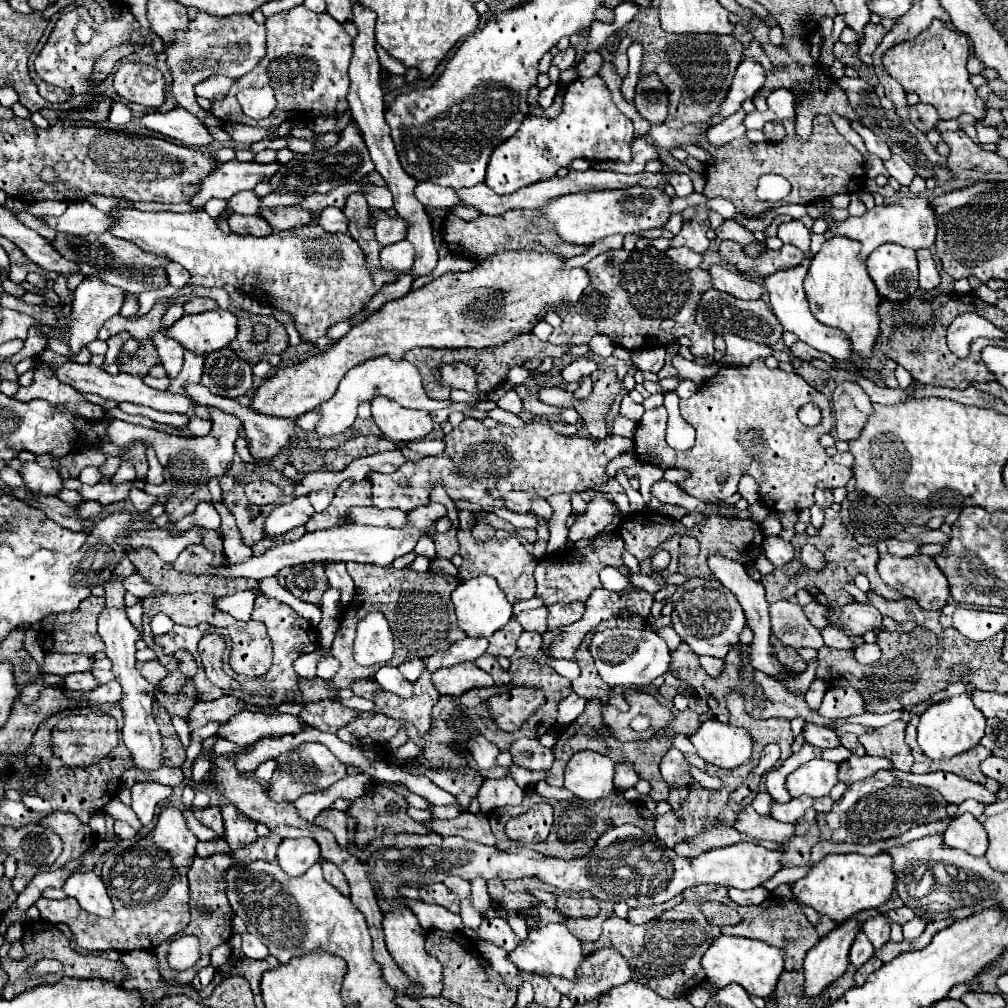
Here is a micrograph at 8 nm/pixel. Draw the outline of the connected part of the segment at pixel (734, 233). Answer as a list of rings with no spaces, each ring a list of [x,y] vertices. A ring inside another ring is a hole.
[[[734,219],[724,221],[724,223],[722,223],[720,227],[716,227],[714,231],[716,231],[718,239],[722,239],[722,241],[726,241],[726,239],[736,241],[736,243],[740,243],[742,247],[746,247],[746,245],[750,245],[750,243],[756,243],[756,237],[752,235],[752,231],[748,231],[744,225],[740,225],[740,223],[734,221]]]

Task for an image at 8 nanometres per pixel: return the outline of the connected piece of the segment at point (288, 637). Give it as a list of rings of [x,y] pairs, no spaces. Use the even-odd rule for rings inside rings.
[[[258,595],[256,597],[256,605],[254,605],[254,611],[252,611],[252,619],[258,619],[266,625],[268,629],[268,635],[272,639],[272,645],[274,645],[274,663],[272,663],[272,669],[266,673],[266,677],[244,677],[244,675],[236,675],[234,671],[232,677],[242,685],[242,689],[246,691],[252,691],[256,693],[250,702],[250,705],[259,705],[262,707],[276,707],[282,703],[282,695],[296,695],[298,691],[298,675],[294,671],[294,661],[300,657],[300,655],[306,655],[306,653],[312,653],[318,649],[318,633],[316,629],[302,617],[298,615],[292,607],[272,599],[272,597],[266,597],[266,595]],[[262,689],[274,689],[273,697],[264,697],[260,695]]]

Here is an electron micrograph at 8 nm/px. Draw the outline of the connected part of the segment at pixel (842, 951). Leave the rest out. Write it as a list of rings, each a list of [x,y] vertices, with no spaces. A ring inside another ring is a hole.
[[[848,919],[822,937],[804,957],[804,993],[808,997],[820,995],[832,981],[842,977],[850,965],[848,953],[854,943],[854,937],[860,931],[858,919]]]

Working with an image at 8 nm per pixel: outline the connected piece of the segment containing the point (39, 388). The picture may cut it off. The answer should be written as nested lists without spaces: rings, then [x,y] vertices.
[[[46,369],[36,371],[34,383],[28,387],[20,387],[18,393],[14,395],[18,401],[32,401],[32,399],[44,399],[50,405],[62,405],[70,409],[72,413],[86,417],[86,419],[102,419],[104,409],[100,405],[94,405],[84,399],[82,393],[74,391],[74,387],[68,387],[54,379],[54,375]]]

